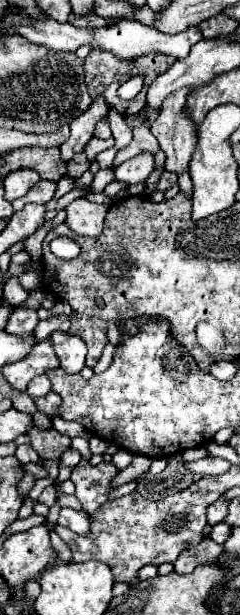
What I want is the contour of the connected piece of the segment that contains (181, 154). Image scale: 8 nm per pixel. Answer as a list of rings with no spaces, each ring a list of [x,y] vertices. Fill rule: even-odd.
[[[179,90],[177,94],[173,94],[173,98],[167,98],[165,110],[161,110],[157,120],[151,124],[151,132],[159,140],[159,146],[167,156],[165,170],[177,176],[189,170],[189,162],[197,146],[193,126],[189,126],[189,122],[185,122],[185,116],[181,114],[187,94],[189,90]]]

